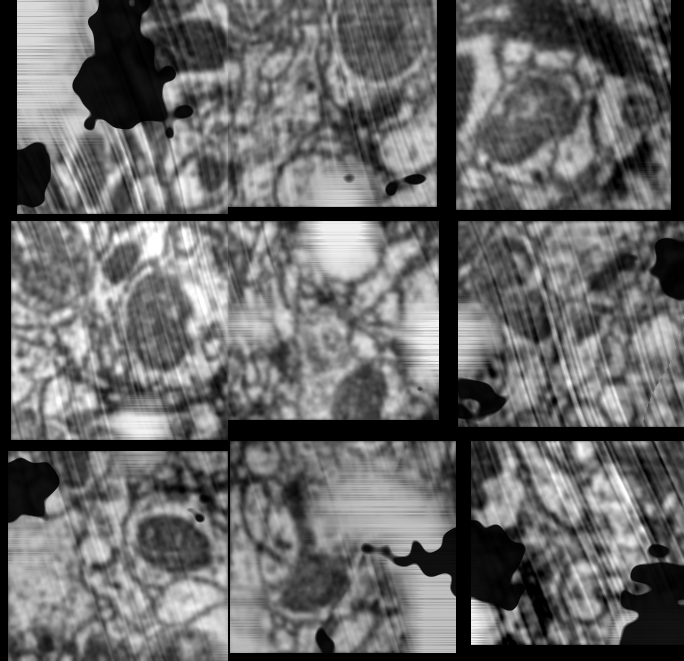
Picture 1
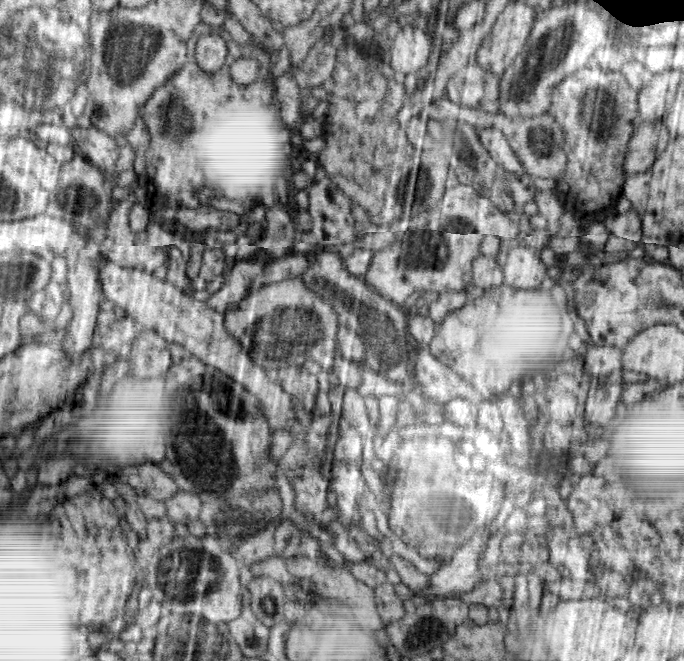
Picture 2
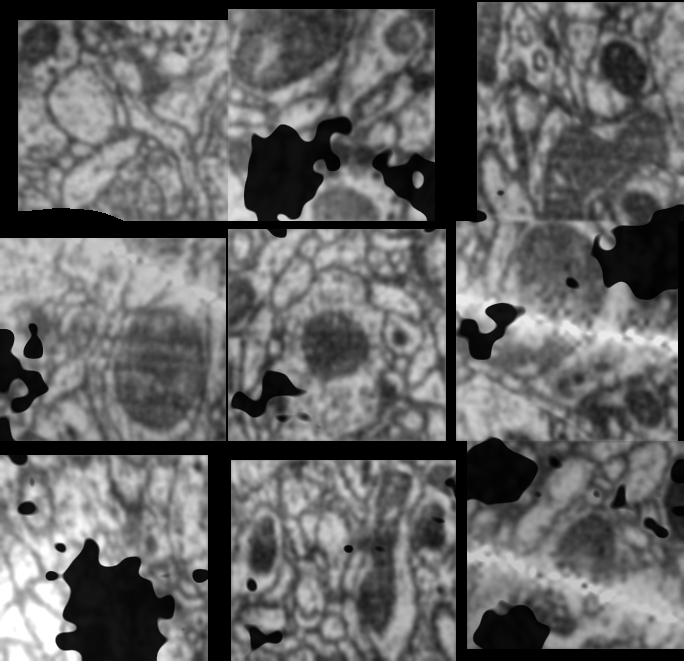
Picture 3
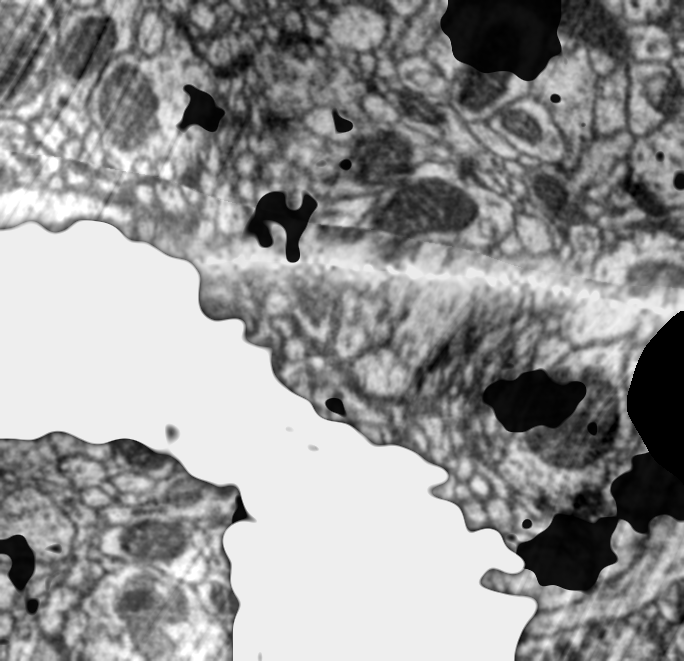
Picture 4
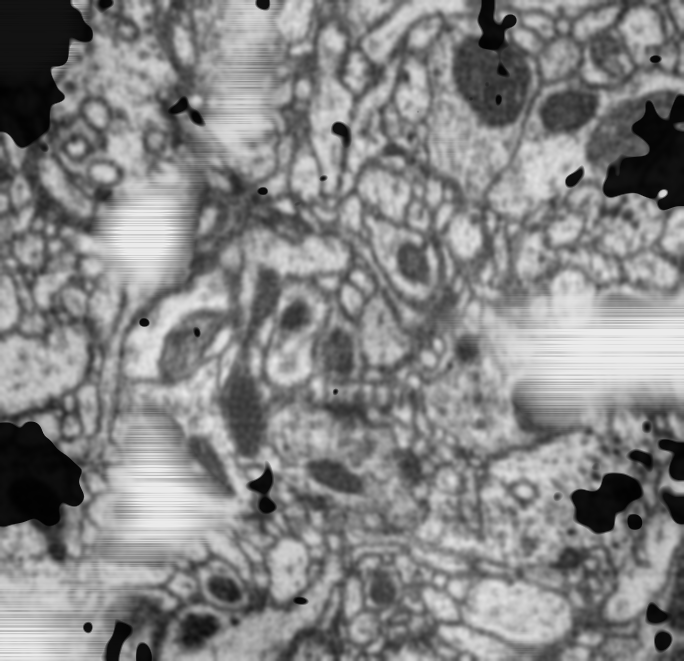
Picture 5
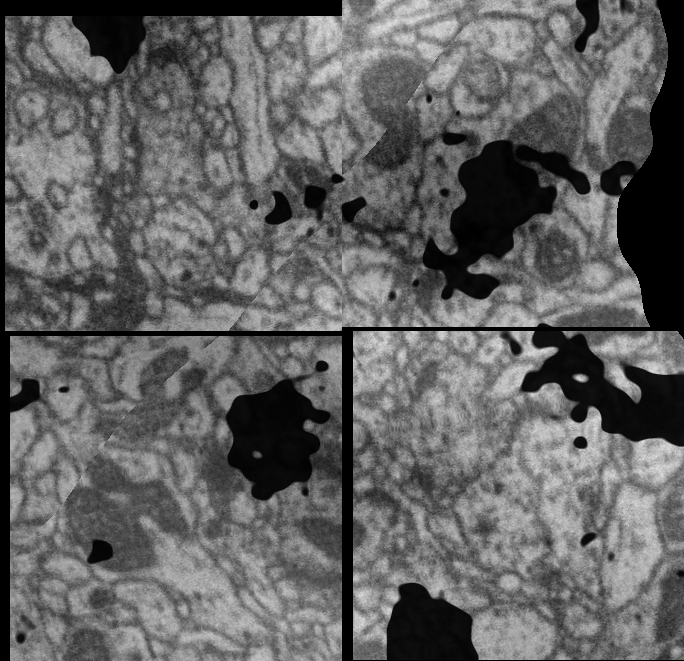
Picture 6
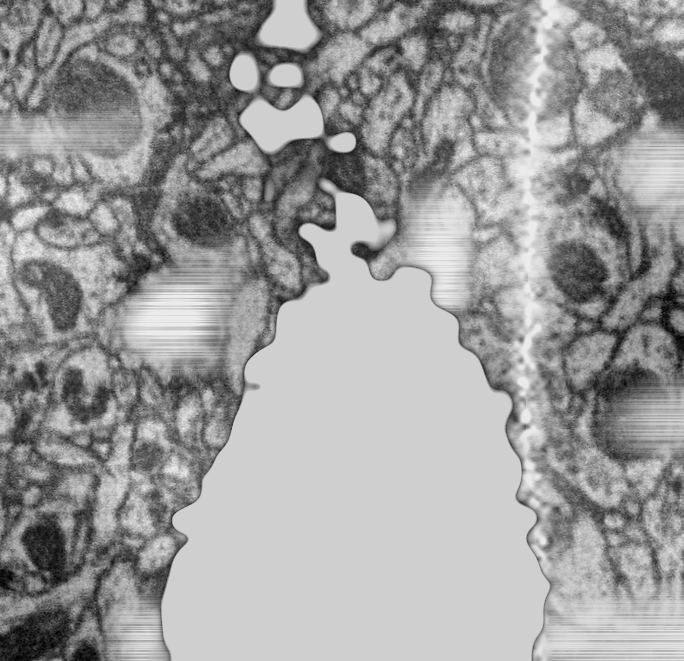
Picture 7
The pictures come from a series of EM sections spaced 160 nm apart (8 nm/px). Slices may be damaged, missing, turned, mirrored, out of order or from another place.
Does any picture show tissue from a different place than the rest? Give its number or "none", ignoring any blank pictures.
none

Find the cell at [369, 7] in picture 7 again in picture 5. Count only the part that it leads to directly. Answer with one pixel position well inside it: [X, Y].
[293, 16]

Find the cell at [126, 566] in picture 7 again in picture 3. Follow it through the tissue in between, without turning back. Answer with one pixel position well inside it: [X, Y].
[256, 335]

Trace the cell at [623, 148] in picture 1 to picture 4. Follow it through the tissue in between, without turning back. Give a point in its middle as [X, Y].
[654, 93]

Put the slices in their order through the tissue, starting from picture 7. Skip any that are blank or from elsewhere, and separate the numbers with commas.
7, 3, 1, 4, 2, 6, 5

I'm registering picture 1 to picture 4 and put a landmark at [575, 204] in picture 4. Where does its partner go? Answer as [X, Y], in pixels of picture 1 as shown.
[98, 468]

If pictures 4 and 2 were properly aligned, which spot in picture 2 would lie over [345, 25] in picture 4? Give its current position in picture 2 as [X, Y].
[405, 48]

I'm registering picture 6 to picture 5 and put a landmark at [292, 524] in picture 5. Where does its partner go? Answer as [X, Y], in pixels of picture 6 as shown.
[265, 597]

